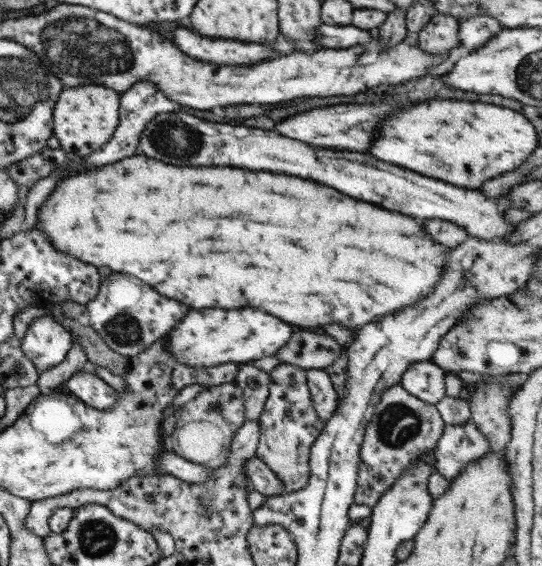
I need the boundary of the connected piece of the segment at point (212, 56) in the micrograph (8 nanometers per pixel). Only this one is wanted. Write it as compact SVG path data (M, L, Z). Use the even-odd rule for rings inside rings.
M178 28L174 30L174 40L178 48L194 58L214 64L254 64L260 60L266 60L273 54L272 47L266 48L264 44L252 44L252 42L232 42L232 40L218 40L218 38L200 38L196 32Z

